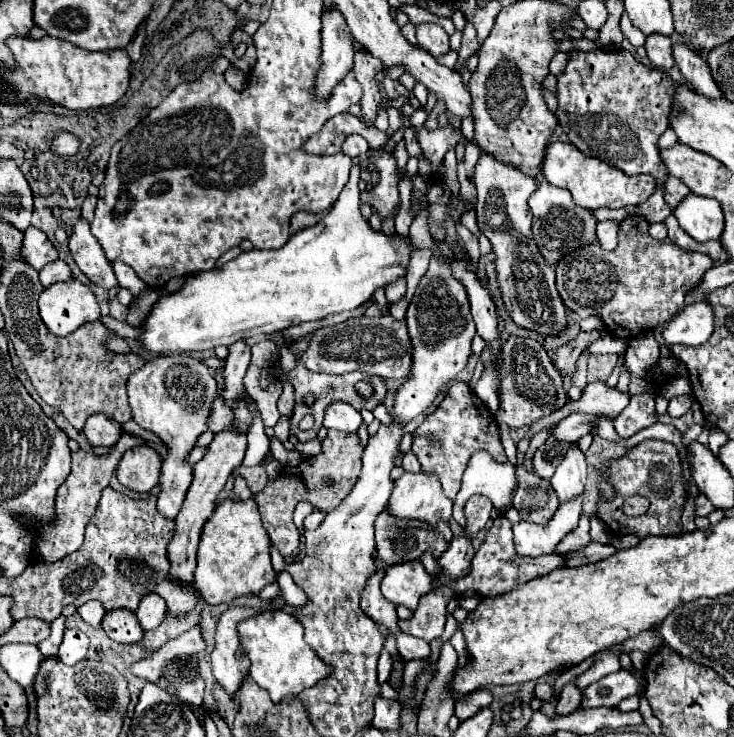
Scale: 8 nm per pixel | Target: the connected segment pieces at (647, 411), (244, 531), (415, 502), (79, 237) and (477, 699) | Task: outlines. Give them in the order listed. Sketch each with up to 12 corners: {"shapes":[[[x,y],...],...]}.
{"shapes":[[[631,395],[613,419],[621,439],[657,423],[655,401]],[[223,499],[201,531],[209,605],[275,581],[253,499]],[[403,473],[387,501],[391,517],[449,521],[453,503],[437,477]],[[85,219],[75,223],[73,261],[103,289],[117,287],[111,263]],[[489,689],[455,701],[455,715],[465,721],[491,705]]]}

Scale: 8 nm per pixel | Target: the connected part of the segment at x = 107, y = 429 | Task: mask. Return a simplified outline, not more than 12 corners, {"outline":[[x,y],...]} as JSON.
{"outline":[[103,413],[85,421],[91,445],[111,447],[121,425]]}

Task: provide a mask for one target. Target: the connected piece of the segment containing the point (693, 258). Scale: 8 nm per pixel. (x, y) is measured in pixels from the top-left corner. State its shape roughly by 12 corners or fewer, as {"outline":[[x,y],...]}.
{"outline":[[649,235],[563,253],[557,291],[615,337],[669,323],[713,259]]}

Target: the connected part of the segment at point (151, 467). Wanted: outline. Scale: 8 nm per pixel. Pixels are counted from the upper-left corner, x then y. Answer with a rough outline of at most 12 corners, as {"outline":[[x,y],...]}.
{"outline":[[147,445],[125,451],[115,475],[123,487],[157,487],[159,453]]}

